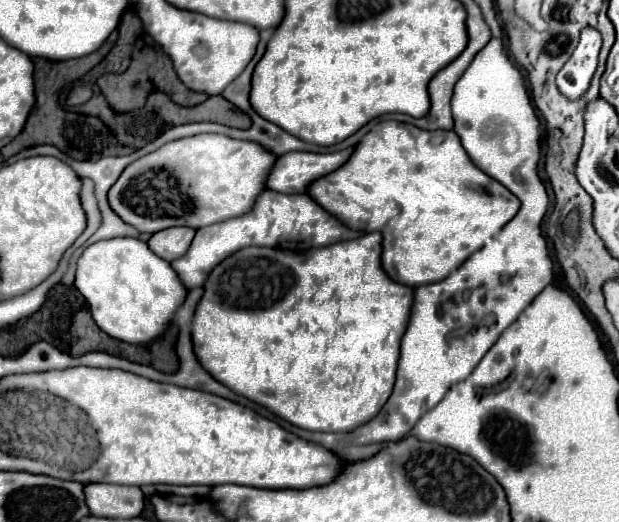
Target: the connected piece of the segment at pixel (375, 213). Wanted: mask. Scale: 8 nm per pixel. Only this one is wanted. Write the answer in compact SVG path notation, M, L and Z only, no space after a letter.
M392 120L374 126L372 132L360 140L350 160L330 176L322 176L310 184L308 194L352 230L382 232L382 268L392 280L412 288L444 280L472 252L480 250L486 240L498 234L520 208L520 200L510 190L506 190L506 186L472 164L456 132L428 132L412 124Z

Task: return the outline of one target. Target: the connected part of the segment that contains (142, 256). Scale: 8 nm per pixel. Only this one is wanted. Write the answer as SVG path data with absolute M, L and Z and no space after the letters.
M110 238L88 246L78 260L76 288L90 304L94 322L108 336L134 346L150 344L152 340L162 336L168 330L168 326L174 322L174 312L182 306L182 300L186 300L186 292L188 292L182 288L182 280L178 280L178 274L174 272L170 262L158 258L154 252L150 252L148 244L136 238Z

